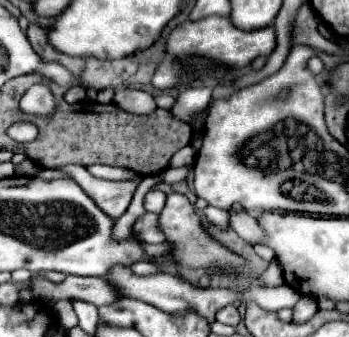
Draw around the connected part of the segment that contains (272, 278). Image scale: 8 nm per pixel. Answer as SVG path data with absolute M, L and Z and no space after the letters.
M272 260L270 266L268 266L268 270L262 274L262 284L266 284L266 286L280 286L280 284L284 284L282 268L278 266L276 260Z

